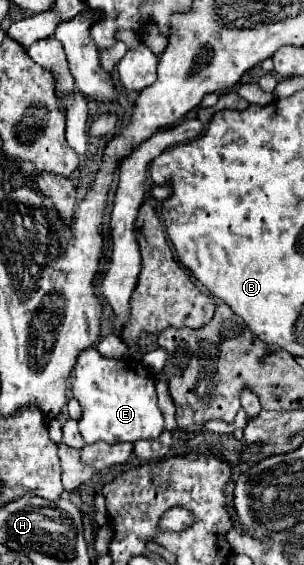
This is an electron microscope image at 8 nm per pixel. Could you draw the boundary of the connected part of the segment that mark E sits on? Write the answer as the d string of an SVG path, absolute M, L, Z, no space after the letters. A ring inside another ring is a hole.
M94 346L80 354L72 374L72 392L82 406L78 430L84 444L98 440L108 444L152 440L164 432L164 418L156 402L156 388L152 372L134 358L106 358Z

